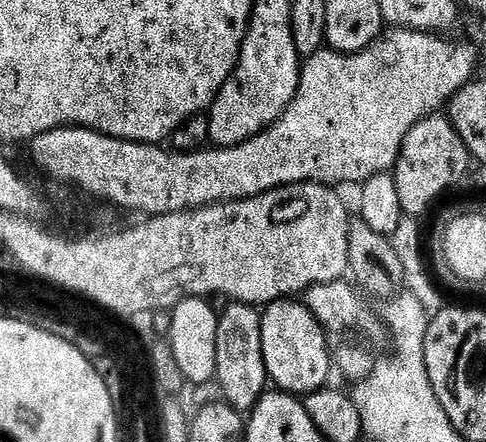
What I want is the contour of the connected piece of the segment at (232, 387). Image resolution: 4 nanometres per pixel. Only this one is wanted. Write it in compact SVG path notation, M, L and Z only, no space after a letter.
M238 301L232 302L227 312L219 317L215 379L223 390L222 398L240 413L254 411L269 387L265 357L261 347L262 324L260 312L252 304Z

